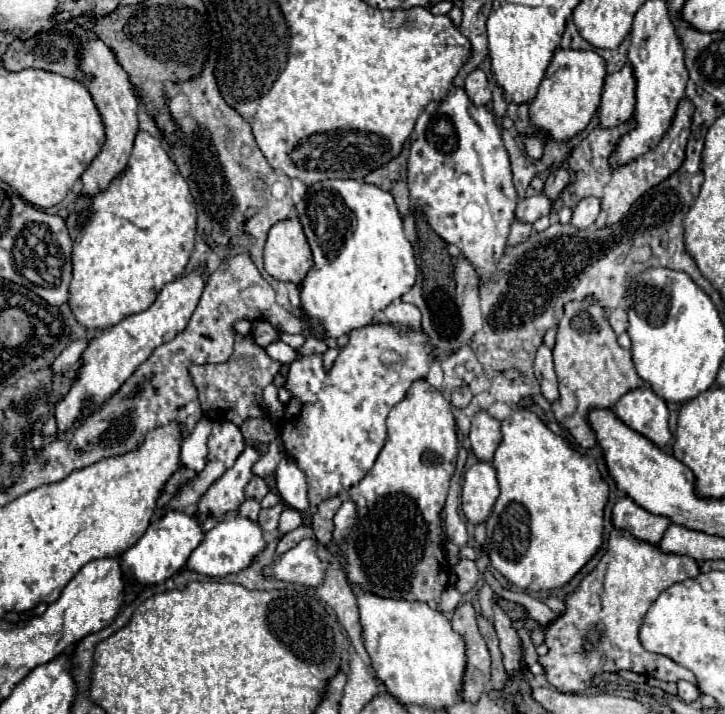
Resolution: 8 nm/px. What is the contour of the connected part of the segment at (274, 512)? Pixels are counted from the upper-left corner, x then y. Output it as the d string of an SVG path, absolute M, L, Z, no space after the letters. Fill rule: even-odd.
M280 502L280 504L272 506L272 508L261 509L258 519L260 528L262 528L264 532L272 532L272 530L276 530L276 528L278 528L280 514L282 514L284 508L286 508L286 504Z

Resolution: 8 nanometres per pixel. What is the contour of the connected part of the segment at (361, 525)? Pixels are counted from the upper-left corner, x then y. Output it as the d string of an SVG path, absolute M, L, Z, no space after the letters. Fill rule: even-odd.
M416 380L406 392L404 400L390 410L386 424L388 438L376 458L376 464L348 492L348 498L354 500L358 506L358 522L352 528L352 538L348 540L348 546L344 550L348 560L346 578L348 582L356 582L366 592L374 592L376 596L420 600L438 610L440 596L448 586L448 562L444 546L440 546L440 510L446 502L450 478L456 470L456 422L444 396L426 380Z

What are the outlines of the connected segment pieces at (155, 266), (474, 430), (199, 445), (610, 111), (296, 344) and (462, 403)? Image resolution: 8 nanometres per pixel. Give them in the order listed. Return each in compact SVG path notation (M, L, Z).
M138 132L126 170L112 180L108 190L96 194L94 198L78 196L66 224L74 242L74 278L70 282L68 304L82 326L110 328L126 316L146 310L156 300L164 284L182 276L194 250L196 204L186 180L162 148L162 142L150 132Z
M484 410L478 412L478 416L474 416L472 428L470 428L470 446L472 446L472 452L476 454L476 458L490 462L494 458L494 452L496 452L500 440L502 440L500 422L494 420Z
M202 416L194 428L194 432L182 442L180 446L180 464L194 470L194 472L202 472L202 468L206 466L206 456L208 456L208 448L206 448L206 440L210 436L212 430L212 420Z
M626 64L626 68L606 76L606 80L604 80L602 102L598 108L600 128L616 128L624 122L628 122L632 118L632 112L634 112L634 74L630 72L630 64Z
M278 334L278 338L274 342L284 342L284 344L292 346L292 348L300 348L304 344L304 340L306 338L302 334Z
M462 386L462 388L454 390L452 398L450 398L452 406L456 406L456 408L466 408L470 404L470 400L472 400L472 392L468 390L468 386Z

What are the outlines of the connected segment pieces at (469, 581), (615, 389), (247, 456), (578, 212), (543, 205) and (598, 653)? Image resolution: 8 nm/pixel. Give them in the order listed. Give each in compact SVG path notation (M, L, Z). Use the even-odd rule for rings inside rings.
M462 558L453 568L453 571L458 577L456 588L458 588L458 592L462 592L462 594L464 594L464 592L470 592L470 590L476 586L476 582L482 578L482 572L480 572L478 564L476 564L474 560L466 560L466 558Z
M594 298L572 300L564 306L564 318L558 322L556 344L554 344L554 370L558 376L558 402L554 400L552 412L556 420L572 434L580 448L594 448L596 436L586 420L588 410L594 408L614 408L618 396L626 394L630 388L644 384L636 374L632 352L622 348L616 340L612 326L608 324L606 308L602 308Z
M246 446L244 452L238 456L236 464L224 472L220 480L216 480L200 498L196 516L206 514L210 518L218 518L226 512L238 510L238 506L244 502L244 488L250 482L252 466L260 458L260 454L252 448Z
M584 198L576 208L574 208L574 214L572 214L572 226L584 230L588 226L594 224L594 220L598 218L600 214L600 200L598 198Z
M544 192L534 194L532 198L522 198L516 206L516 218L522 222L534 222L540 216L548 216L554 208L552 198L548 198Z
M612 530L608 538L608 550L600 558L606 562L604 582L600 596L586 596L586 578L580 588L564 598L566 610L554 622L546 626L548 654L540 656L538 662L544 668L546 680L560 692L580 694L592 686L594 676L620 670L632 670L658 680L690 680L696 682L694 674L670 660L668 656L648 652L638 638L642 620L660 596L662 590L676 582L694 578L700 574L698 564L690 556L662 554L654 544L634 538L628 530ZM582 596L582 600L580 600Z

